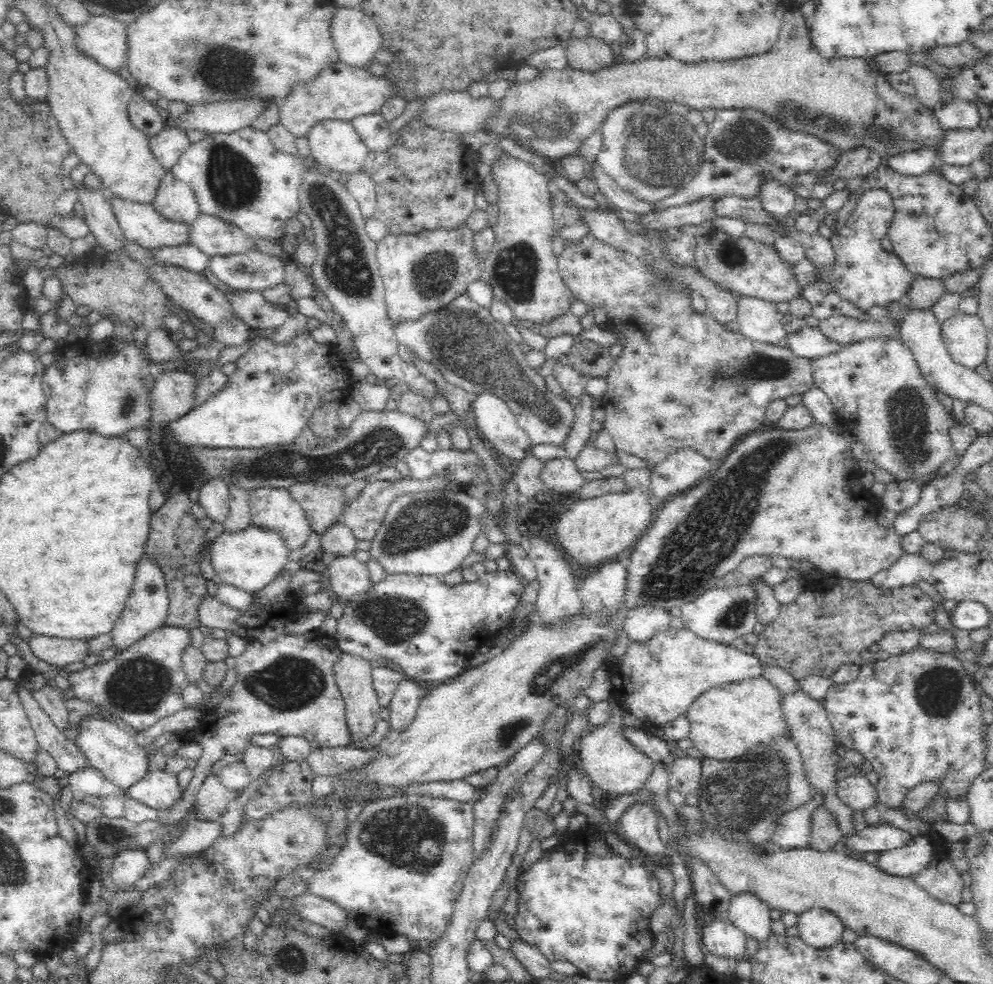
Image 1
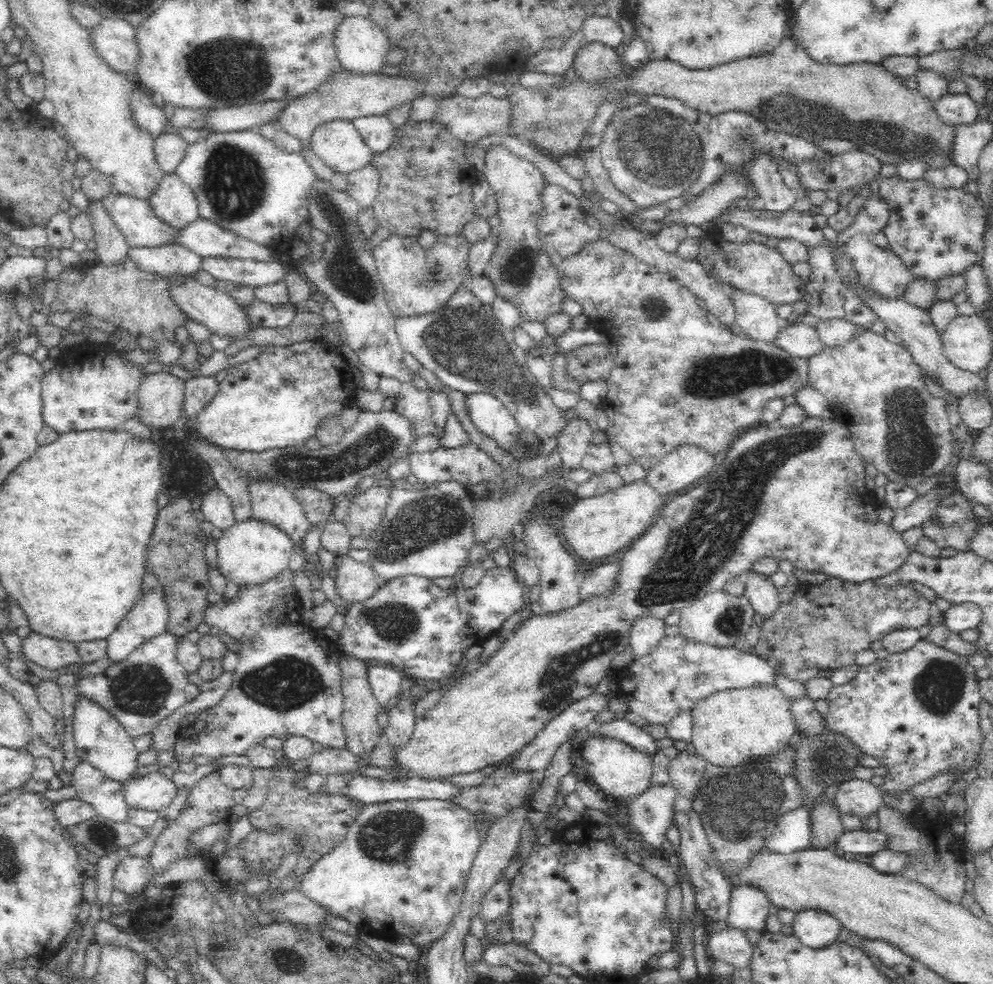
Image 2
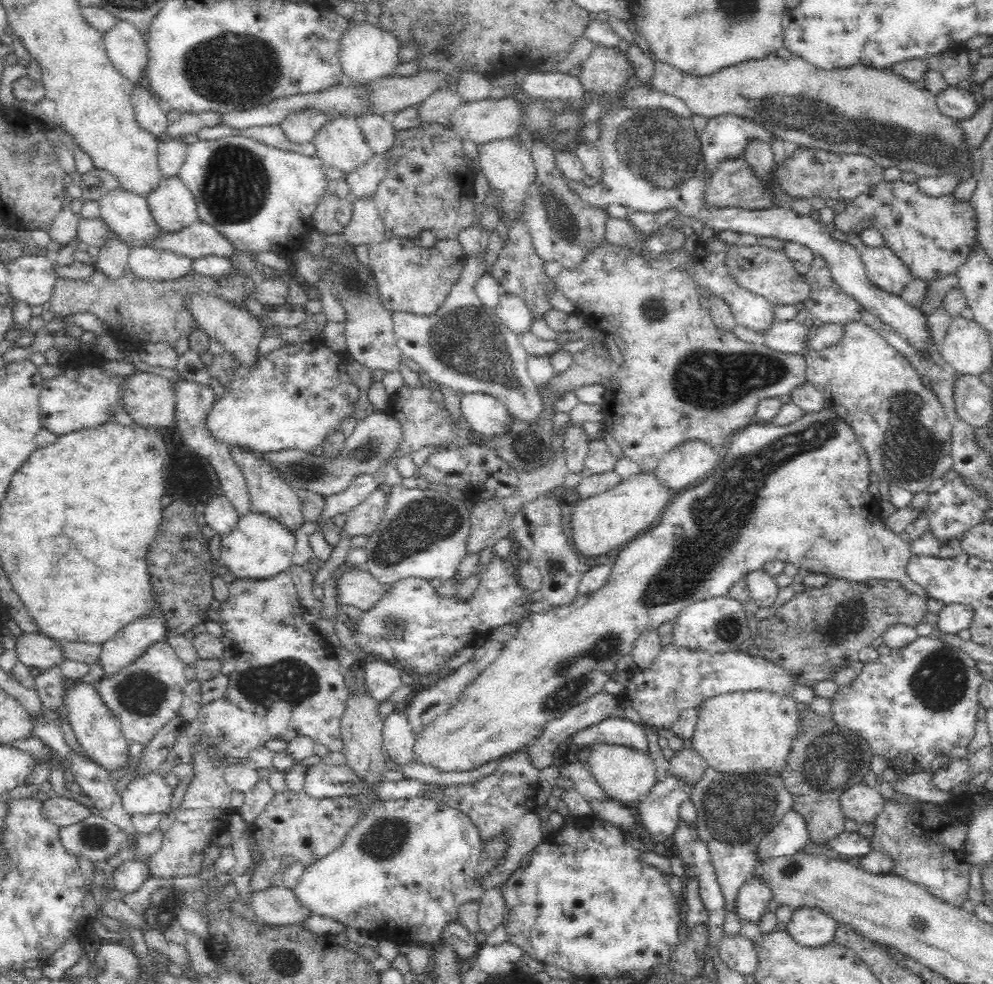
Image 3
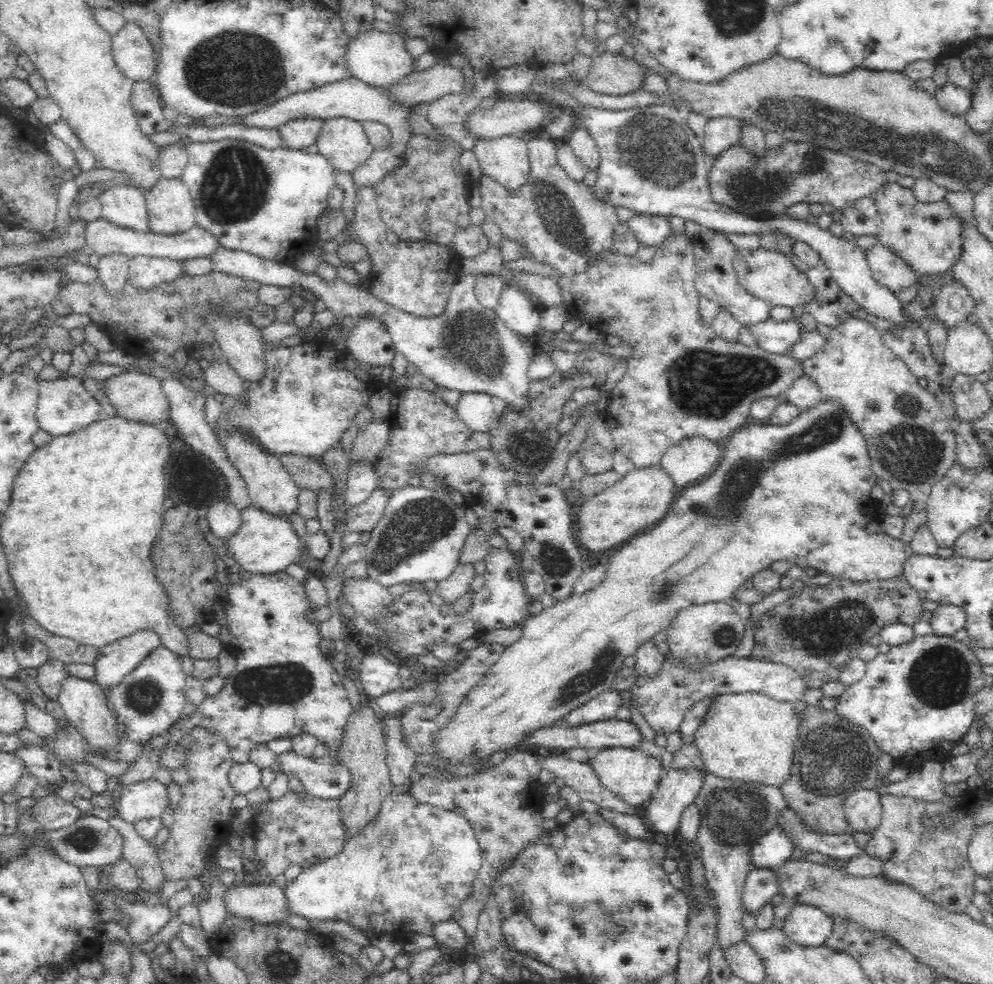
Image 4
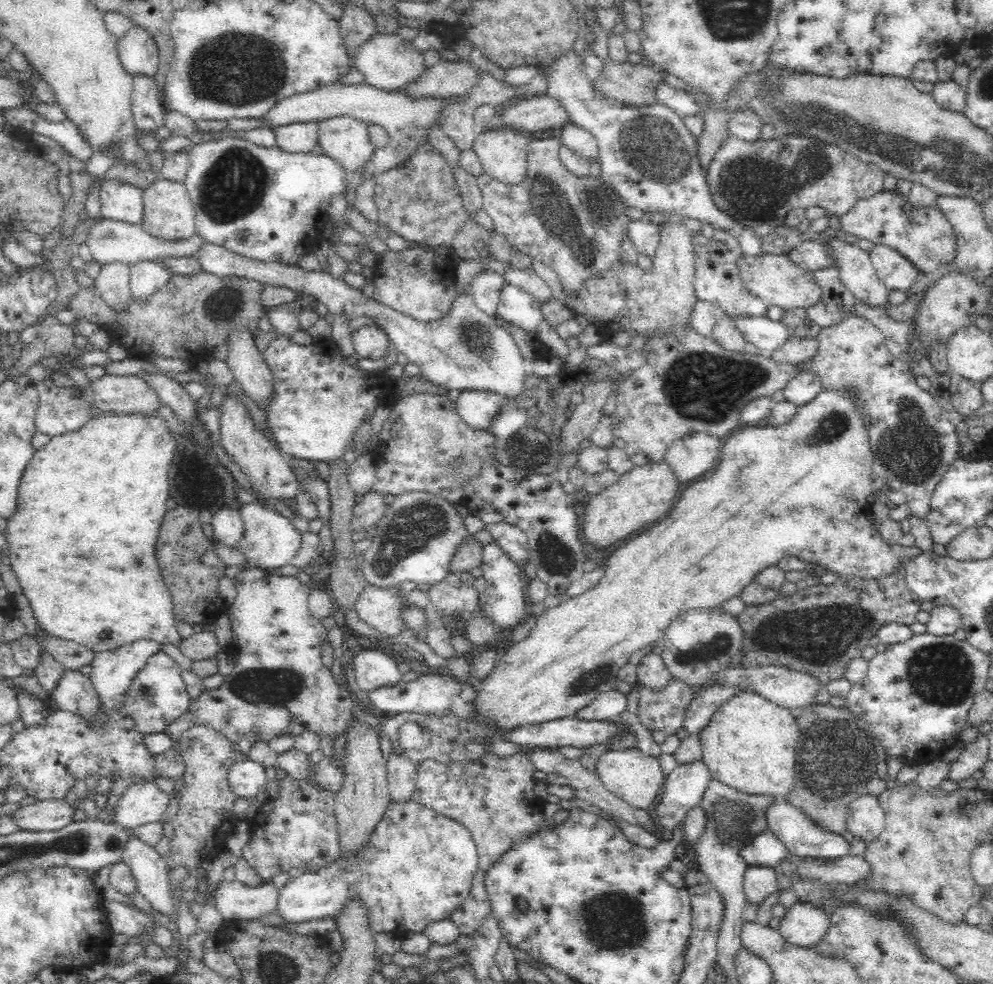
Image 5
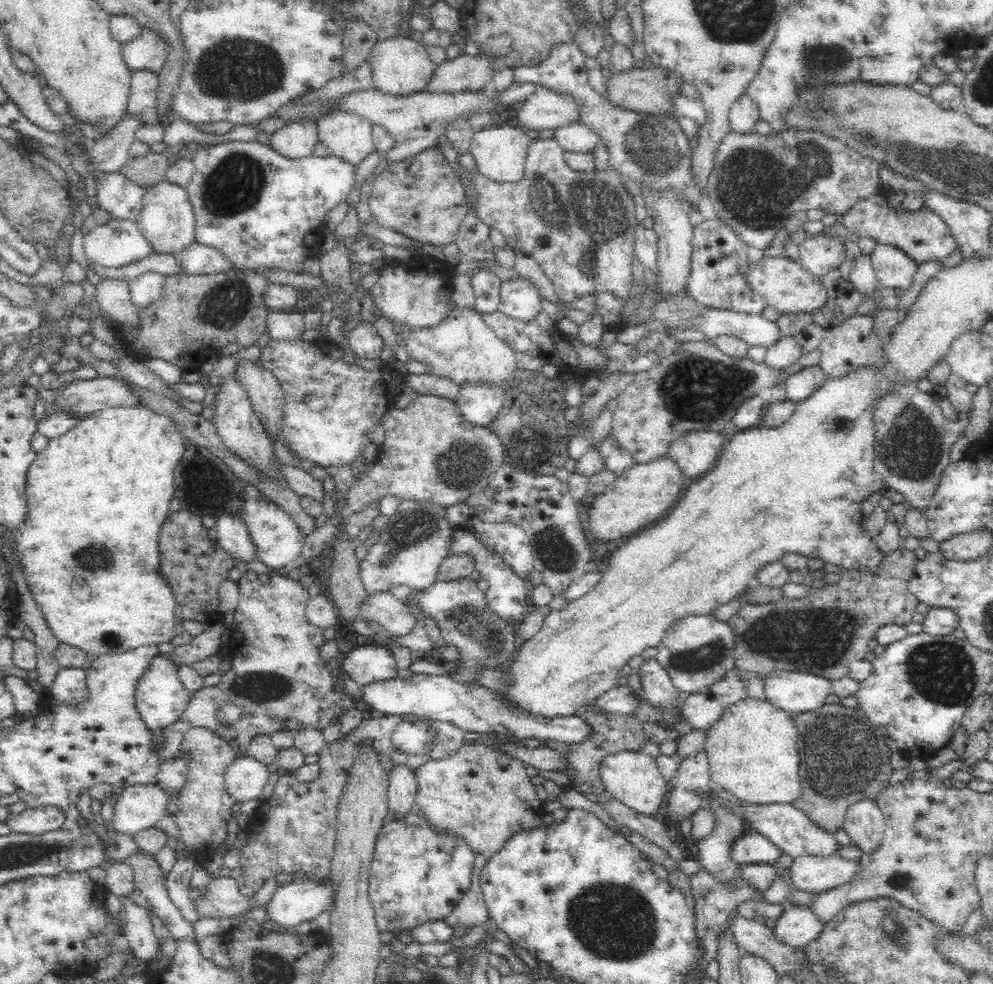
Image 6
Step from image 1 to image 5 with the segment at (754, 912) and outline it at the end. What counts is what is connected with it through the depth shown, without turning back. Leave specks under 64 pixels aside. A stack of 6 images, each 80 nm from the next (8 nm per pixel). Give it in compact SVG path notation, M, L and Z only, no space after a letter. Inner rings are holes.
M750 865L744 872L743 889L748 902L762 902L765 896L777 890L776 872L773 867Z

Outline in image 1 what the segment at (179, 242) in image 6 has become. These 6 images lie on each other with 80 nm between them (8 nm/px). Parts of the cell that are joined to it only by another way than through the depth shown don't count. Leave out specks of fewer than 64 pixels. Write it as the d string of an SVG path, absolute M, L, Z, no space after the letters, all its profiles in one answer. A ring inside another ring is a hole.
M167 171L162 177L151 205L168 220L186 221L188 224L192 224L201 213L195 192L171 171Z

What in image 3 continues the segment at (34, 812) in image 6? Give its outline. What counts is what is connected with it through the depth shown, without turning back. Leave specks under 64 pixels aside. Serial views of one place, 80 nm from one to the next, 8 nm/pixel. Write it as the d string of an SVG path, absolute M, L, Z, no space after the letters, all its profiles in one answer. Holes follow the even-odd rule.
M52 795L42 804L42 816L50 820L50 823L58 825L58 828L80 822L84 817L90 816L88 806L78 804L70 797Z

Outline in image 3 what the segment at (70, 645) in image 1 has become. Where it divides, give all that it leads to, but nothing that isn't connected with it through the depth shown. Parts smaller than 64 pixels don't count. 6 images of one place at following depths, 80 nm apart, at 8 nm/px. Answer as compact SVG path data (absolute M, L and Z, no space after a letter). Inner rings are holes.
M22 632L20 636L15 637L15 653L18 660L34 672L64 661L58 641L34 633Z

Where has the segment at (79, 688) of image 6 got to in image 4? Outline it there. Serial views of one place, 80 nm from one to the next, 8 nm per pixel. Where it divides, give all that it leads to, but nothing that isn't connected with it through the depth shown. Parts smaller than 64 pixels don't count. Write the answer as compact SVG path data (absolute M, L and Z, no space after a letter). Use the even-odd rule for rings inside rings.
M68 674L60 686L56 701L60 703L65 718L68 718L68 721L80 731L90 747L110 753L116 749L116 746L119 746L117 716L108 703L107 695L94 680L81 679Z

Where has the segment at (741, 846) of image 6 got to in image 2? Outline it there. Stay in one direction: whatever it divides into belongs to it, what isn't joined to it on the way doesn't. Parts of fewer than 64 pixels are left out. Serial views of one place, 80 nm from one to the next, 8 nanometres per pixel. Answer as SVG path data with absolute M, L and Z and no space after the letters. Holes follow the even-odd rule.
M808 805L785 812L775 820L775 826L766 838L766 848L781 854L811 849L811 827Z

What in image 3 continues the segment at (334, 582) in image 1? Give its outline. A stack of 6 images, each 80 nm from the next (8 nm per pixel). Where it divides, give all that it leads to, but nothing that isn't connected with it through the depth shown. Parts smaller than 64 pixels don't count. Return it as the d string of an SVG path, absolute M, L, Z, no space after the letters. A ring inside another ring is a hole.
M366 568L348 570L337 580L339 606L370 609L385 595L385 586L380 584Z

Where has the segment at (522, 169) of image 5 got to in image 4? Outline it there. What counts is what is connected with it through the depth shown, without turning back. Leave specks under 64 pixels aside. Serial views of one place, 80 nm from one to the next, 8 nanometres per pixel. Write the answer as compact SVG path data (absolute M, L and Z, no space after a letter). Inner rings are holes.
M524 136L475 139L473 152L483 174L494 178L508 191L516 191L522 184L526 184L530 163L527 139Z

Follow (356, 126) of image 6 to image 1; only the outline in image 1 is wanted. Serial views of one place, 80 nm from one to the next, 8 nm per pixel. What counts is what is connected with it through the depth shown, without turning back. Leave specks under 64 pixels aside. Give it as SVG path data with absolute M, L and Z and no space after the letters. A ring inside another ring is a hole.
M322 120L305 134L310 154L329 172L359 172L369 151L351 121Z

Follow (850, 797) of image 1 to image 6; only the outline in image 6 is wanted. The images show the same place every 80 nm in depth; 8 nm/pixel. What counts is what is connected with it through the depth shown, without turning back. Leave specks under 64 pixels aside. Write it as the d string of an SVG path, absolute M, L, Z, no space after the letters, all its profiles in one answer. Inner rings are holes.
M860 800L849 804L843 829L850 836L850 844L867 855L882 842L885 817L875 800Z

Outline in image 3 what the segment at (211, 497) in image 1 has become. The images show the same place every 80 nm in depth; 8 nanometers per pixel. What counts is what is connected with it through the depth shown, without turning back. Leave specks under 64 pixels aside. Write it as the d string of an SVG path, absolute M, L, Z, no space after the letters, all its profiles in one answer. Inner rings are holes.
M224 495L214 496L205 504L204 516L207 526L222 537L236 528L240 518L235 506Z

